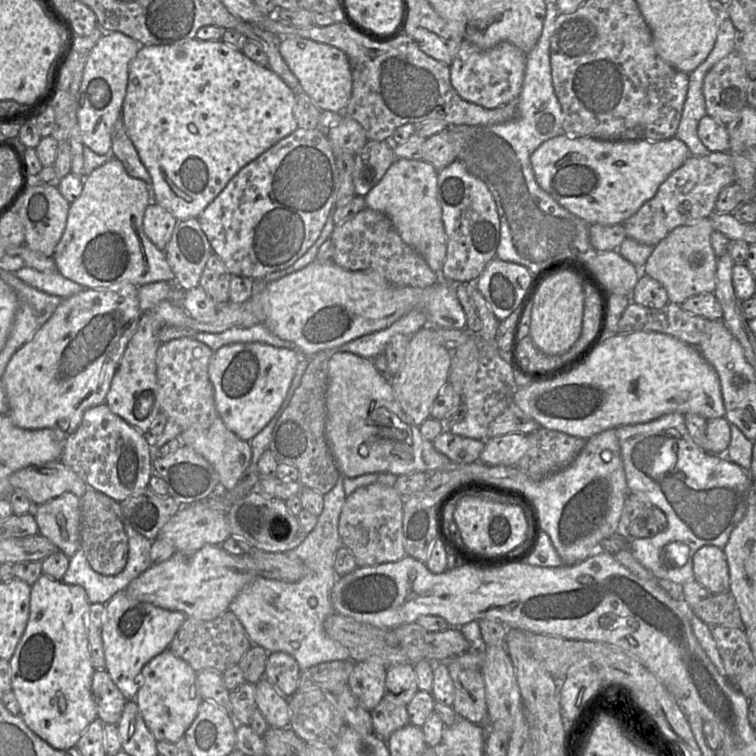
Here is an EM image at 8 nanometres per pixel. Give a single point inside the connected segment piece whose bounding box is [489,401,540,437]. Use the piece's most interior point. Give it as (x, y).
(513, 419)

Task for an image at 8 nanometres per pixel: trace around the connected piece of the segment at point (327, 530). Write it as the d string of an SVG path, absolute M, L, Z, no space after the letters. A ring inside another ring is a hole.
M379 473L340 477L336 485L323 495L323 510L318 515L314 529L298 547L286 552L300 558L306 566L306 573L300 580L285 582L256 577L233 599L229 611L240 620L254 645L270 653L283 652L292 656L301 670L323 662L350 659L349 649L331 639L323 627L326 618L335 614L330 592L339 577L333 568L335 554L342 547L339 517L346 497L359 487L378 482Z

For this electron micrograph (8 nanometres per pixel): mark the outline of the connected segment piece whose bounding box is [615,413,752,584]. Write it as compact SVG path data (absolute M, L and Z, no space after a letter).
M678 413L666 414L647 423L620 426L615 430L629 490L641 497L645 505L661 509L667 518L667 526L662 532L650 538L632 538L629 551L656 579L668 579L679 584L694 581L693 554L707 545L723 551L731 532L745 515L746 498L752 484L749 470L732 463L724 454L704 451L689 434L684 416Z

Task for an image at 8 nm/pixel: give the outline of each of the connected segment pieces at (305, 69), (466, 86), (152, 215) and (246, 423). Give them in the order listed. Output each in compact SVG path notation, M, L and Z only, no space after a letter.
M284 37L279 43L279 52L291 72L299 80L301 90L322 111L344 112L351 97L352 74L347 55L331 45L302 37Z
M463 40L449 68L451 84L462 99L494 109L518 99L525 74L525 54L508 42L484 50Z
M155 201L145 209L143 230L157 248L165 249L178 220Z
M238 342L214 351L208 373L216 409L225 426L246 441L260 433L285 408L298 365L304 358L294 347L275 347L262 342Z

